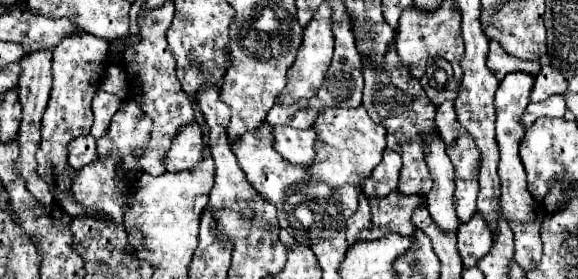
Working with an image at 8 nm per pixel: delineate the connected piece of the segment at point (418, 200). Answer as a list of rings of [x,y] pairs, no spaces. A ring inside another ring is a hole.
[[[398,191],[390,193],[388,197],[372,197],[372,229],[368,229],[368,237],[364,237],[364,241],[380,239],[390,231],[400,235],[412,235],[416,231],[412,223],[412,213],[424,203],[426,199],[420,195],[404,197]]]

